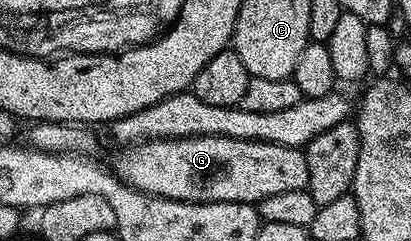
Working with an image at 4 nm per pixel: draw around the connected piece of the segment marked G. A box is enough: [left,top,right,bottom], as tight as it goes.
[112,136,308,205]

